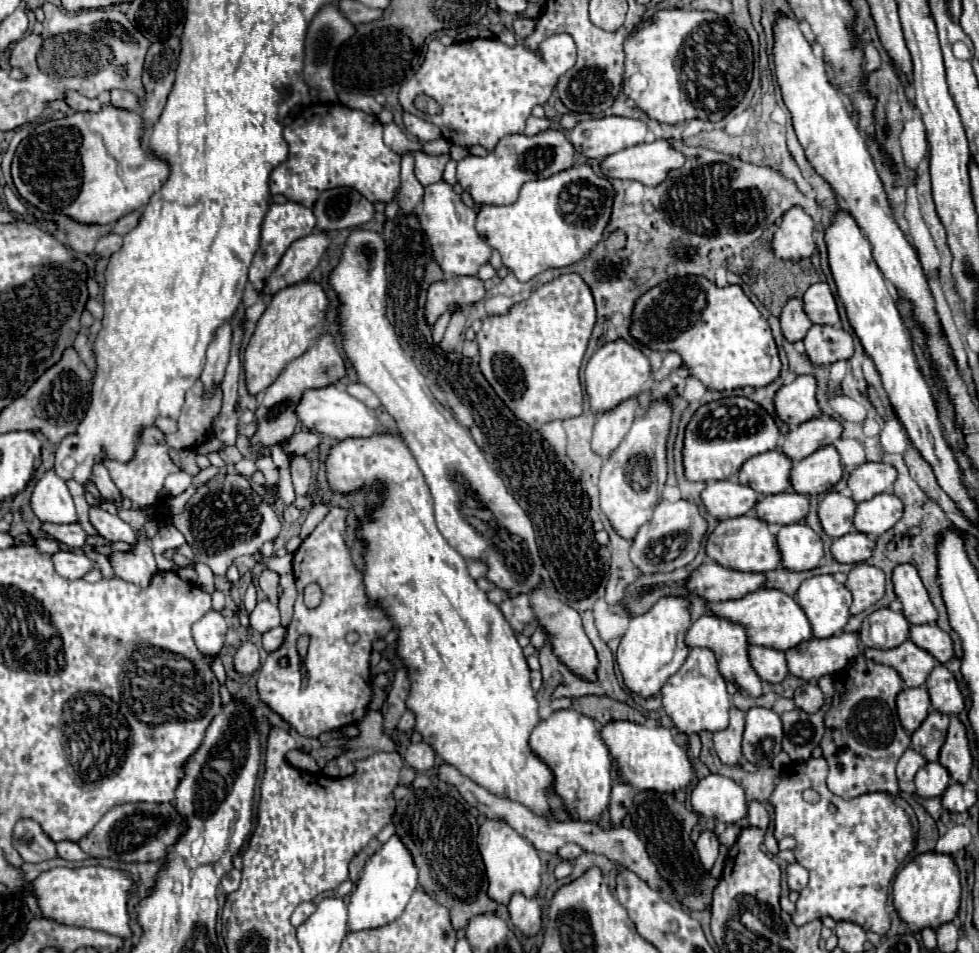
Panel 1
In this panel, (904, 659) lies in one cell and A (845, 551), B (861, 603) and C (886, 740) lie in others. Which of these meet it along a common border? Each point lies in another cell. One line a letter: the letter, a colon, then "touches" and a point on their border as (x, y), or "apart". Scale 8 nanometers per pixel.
A: apart
B: apart
C: touches (886, 665)

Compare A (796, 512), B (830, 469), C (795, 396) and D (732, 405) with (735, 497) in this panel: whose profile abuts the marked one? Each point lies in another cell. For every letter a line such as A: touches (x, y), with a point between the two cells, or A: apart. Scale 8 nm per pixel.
A: touches (755, 504)
B: apart
C: apart
D: touches (720, 479)

